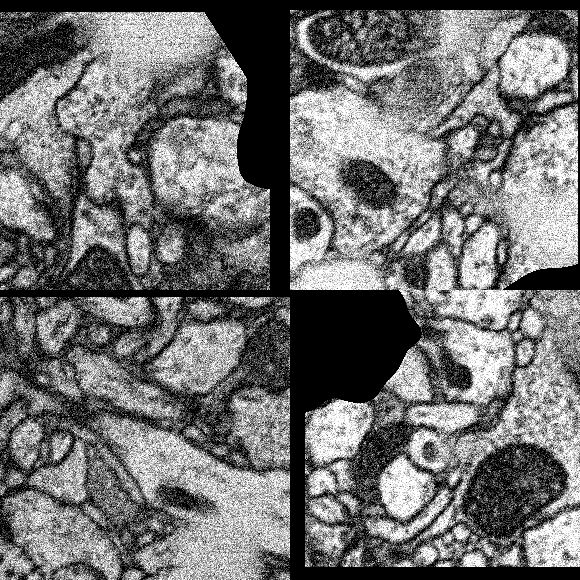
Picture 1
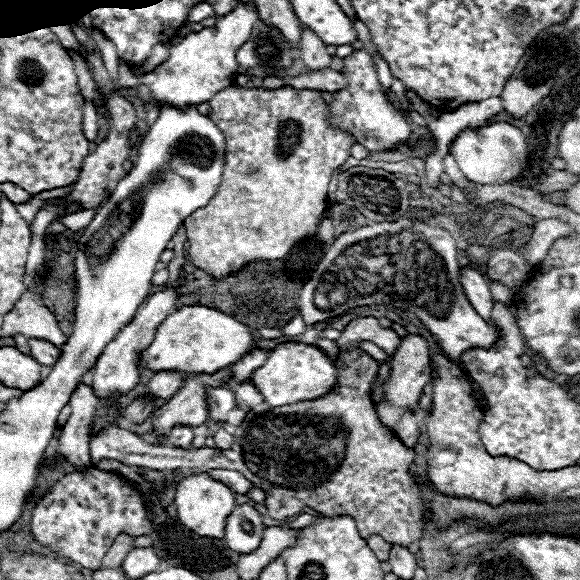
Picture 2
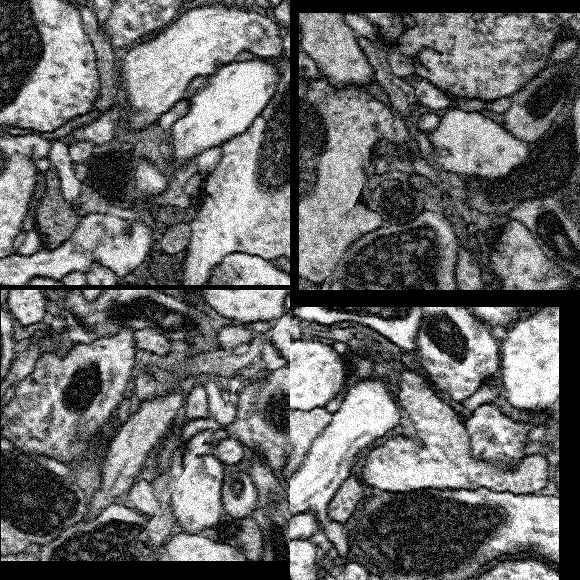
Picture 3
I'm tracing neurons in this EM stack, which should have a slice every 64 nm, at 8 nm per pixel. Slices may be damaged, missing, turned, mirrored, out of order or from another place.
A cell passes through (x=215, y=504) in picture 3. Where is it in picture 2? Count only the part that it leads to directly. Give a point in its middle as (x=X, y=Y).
(x=202, y=504)

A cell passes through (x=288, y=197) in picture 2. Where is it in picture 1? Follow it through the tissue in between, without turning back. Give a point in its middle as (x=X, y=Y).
(x=374, y=181)

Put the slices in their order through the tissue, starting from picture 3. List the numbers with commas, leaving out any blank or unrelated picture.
3, 1, 2

